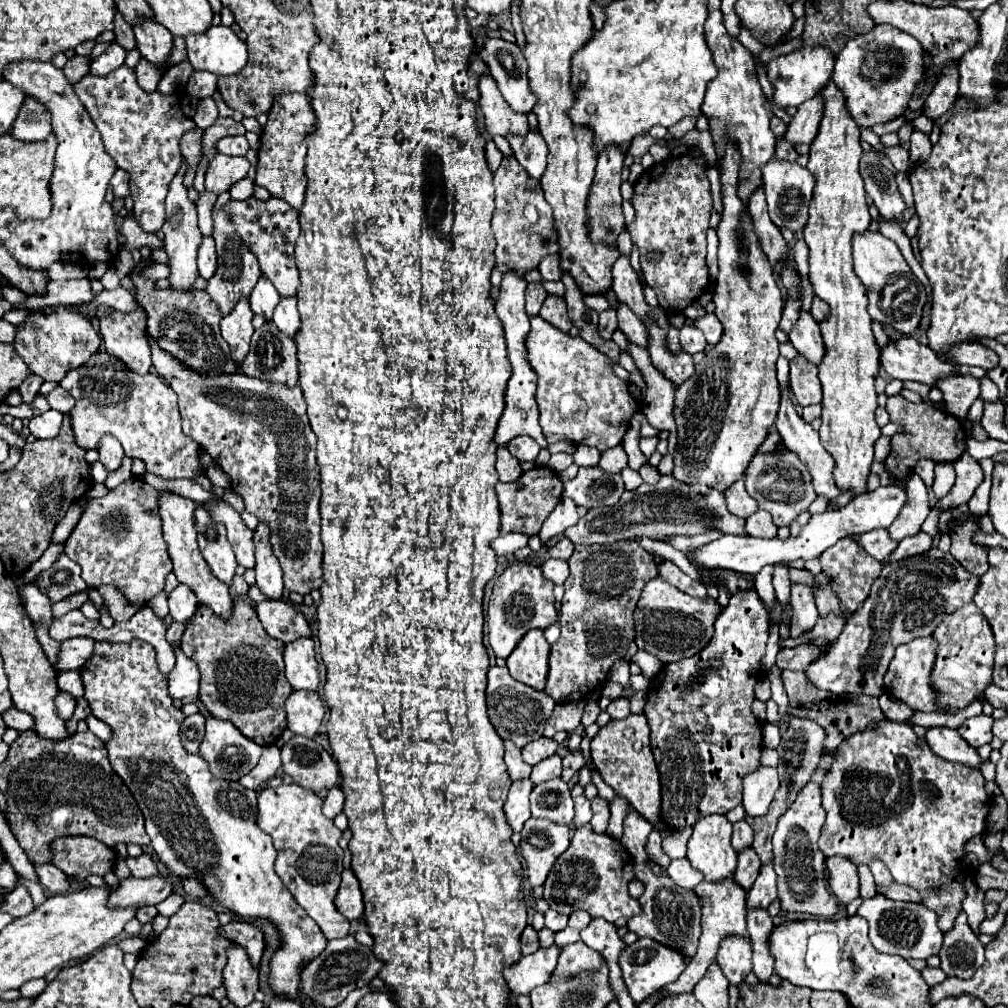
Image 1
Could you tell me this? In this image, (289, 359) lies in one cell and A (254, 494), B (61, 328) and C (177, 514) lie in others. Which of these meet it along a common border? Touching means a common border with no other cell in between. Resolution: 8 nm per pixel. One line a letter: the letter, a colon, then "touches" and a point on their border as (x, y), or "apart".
A: touches (268, 380)
B: apart
C: apart

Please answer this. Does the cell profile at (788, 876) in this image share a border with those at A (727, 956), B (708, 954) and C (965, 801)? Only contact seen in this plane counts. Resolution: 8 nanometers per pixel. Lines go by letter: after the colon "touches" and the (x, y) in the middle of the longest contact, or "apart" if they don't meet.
A: apart
B: apart
C: touches (823, 822)

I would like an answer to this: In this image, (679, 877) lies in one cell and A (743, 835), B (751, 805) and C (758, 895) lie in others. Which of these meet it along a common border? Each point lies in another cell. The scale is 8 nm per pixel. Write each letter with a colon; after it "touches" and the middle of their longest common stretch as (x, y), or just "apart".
A: apart
B: apart
C: apart

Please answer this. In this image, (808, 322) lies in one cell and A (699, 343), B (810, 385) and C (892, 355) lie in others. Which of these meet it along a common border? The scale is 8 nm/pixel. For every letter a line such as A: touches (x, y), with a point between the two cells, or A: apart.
A: apart
B: touches (808, 359)
C: apart

